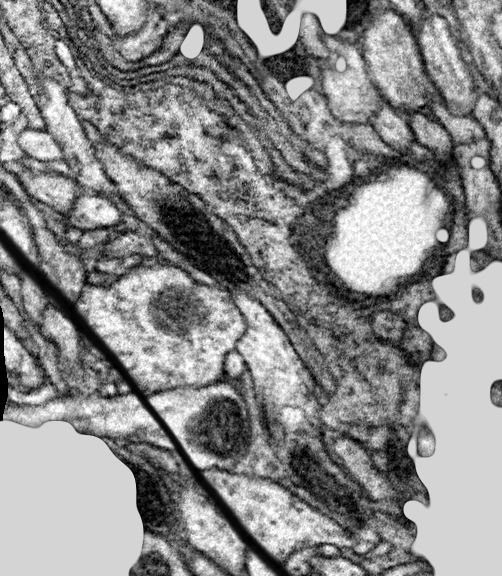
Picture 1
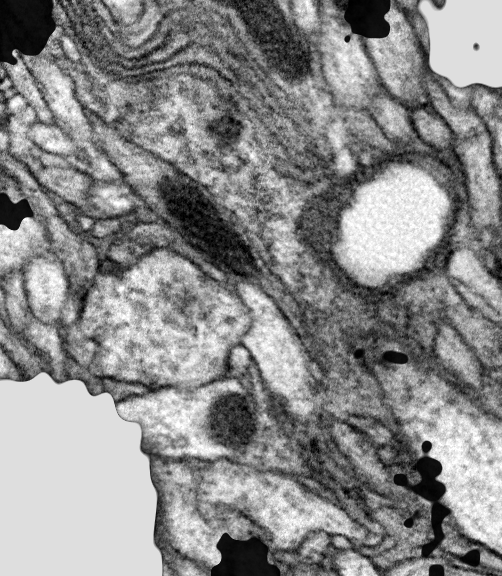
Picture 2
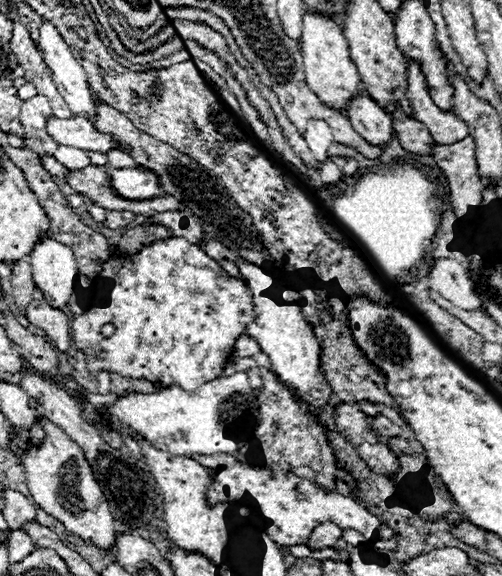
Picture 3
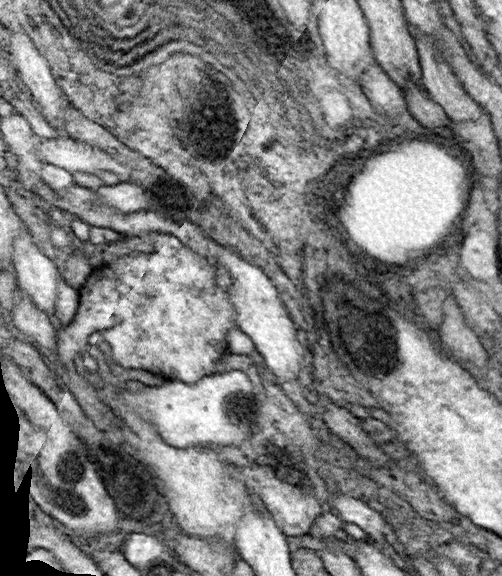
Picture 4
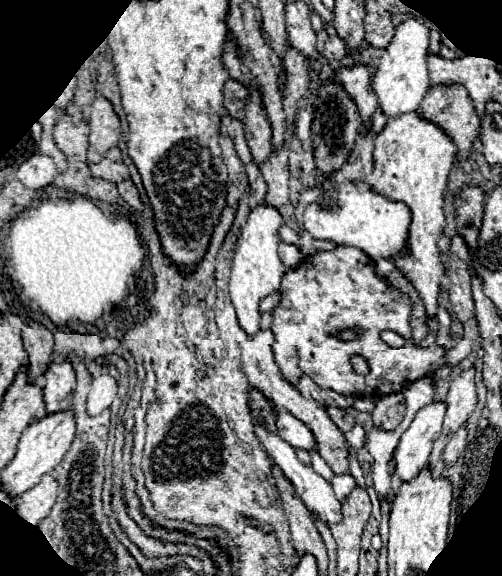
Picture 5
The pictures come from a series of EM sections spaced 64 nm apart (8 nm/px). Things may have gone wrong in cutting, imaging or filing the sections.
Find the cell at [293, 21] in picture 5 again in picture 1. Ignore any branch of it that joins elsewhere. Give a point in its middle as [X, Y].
[270, 516]

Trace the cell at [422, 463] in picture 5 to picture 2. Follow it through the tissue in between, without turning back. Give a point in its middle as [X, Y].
[47, 286]

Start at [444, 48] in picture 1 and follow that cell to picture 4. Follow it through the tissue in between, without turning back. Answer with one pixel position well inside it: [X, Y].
[422, 15]

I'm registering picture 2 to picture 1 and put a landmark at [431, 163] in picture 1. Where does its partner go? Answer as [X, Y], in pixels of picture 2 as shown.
[434, 161]

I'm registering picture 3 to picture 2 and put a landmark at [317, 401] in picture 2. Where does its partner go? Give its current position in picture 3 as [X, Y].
[332, 390]

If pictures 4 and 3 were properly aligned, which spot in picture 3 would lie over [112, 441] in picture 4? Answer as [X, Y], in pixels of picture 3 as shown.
[109, 446]

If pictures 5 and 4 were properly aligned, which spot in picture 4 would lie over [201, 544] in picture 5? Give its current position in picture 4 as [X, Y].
[129, 43]

